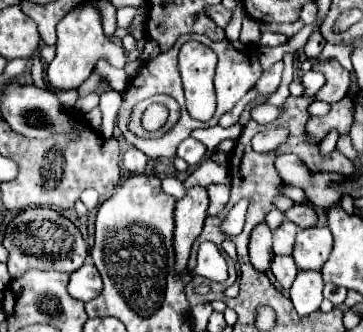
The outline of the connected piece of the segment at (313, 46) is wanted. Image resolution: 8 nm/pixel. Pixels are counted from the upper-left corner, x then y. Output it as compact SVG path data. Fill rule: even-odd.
M319 28L309 36L309 40L307 40L307 44L305 44L305 56L307 58L317 58L319 54L321 54L321 50L323 50L323 46L325 46L325 38L321 36L321 32L319 32Z

